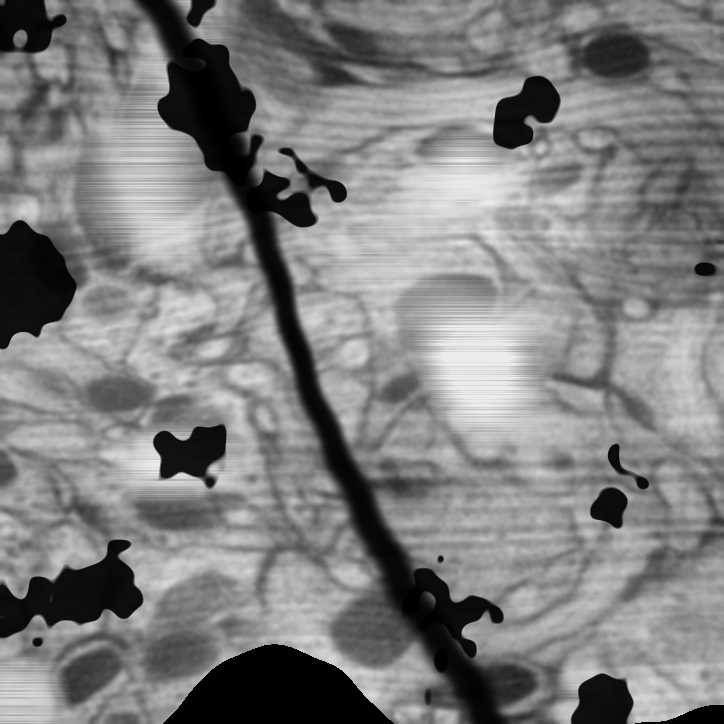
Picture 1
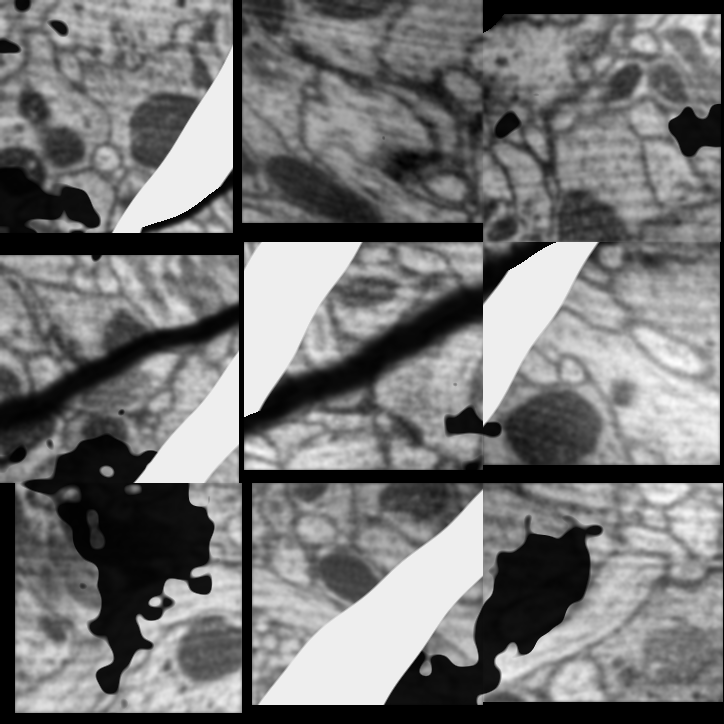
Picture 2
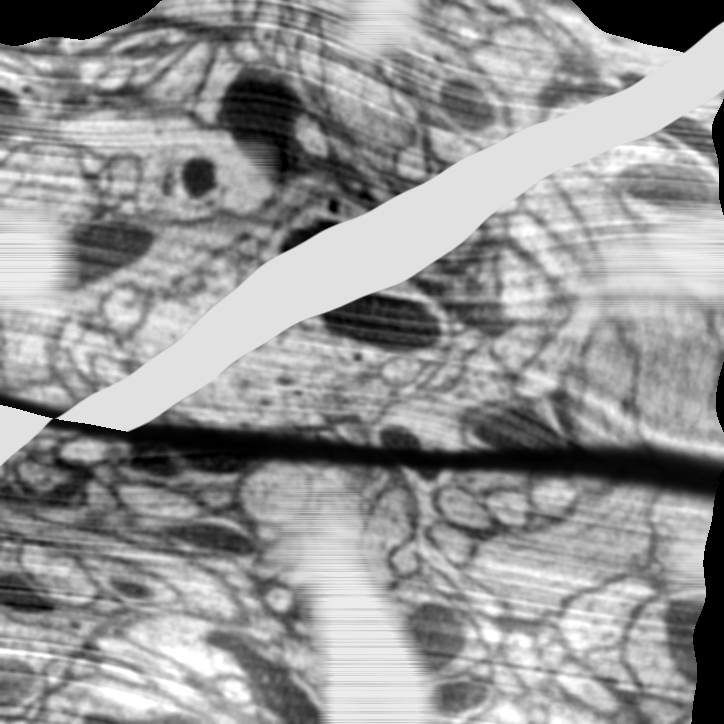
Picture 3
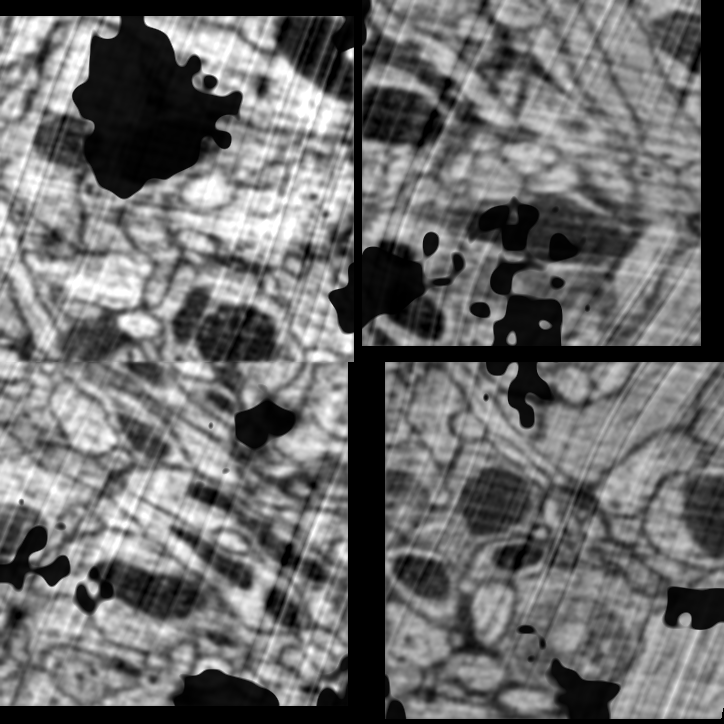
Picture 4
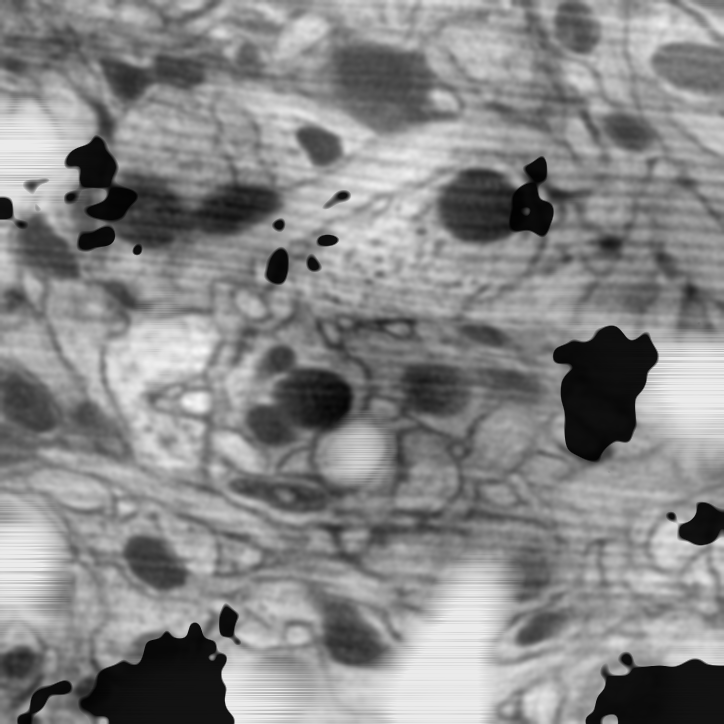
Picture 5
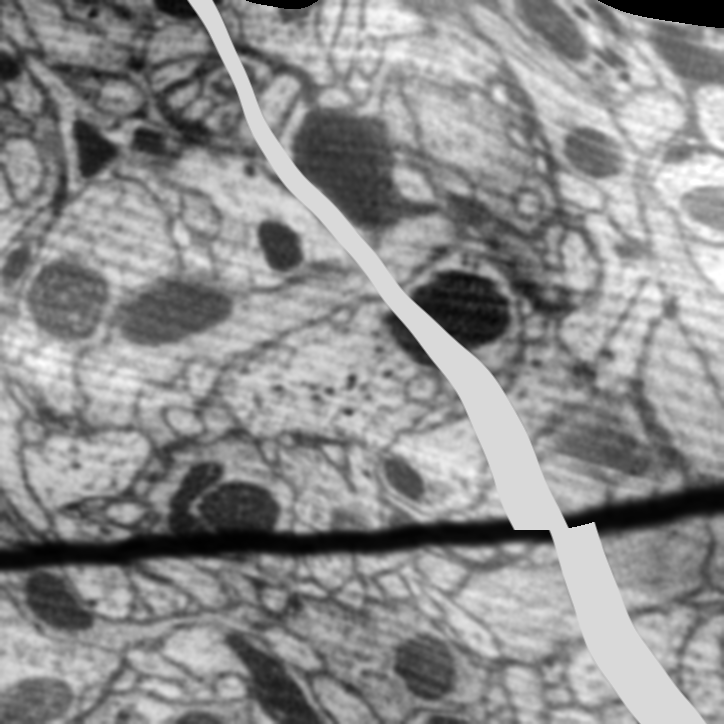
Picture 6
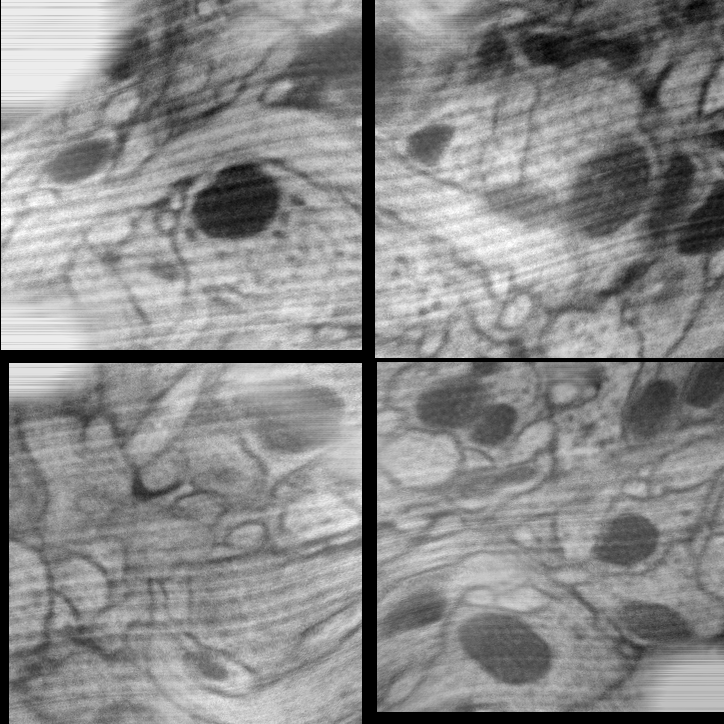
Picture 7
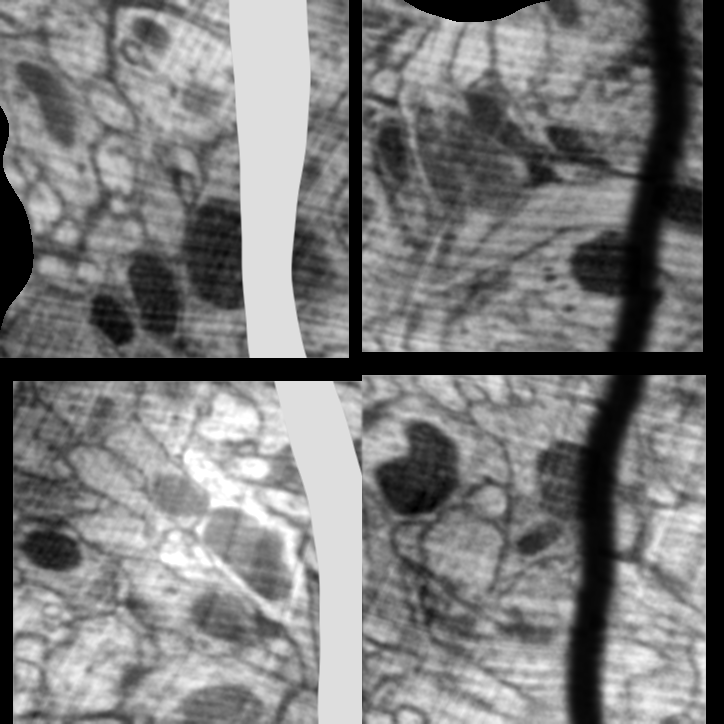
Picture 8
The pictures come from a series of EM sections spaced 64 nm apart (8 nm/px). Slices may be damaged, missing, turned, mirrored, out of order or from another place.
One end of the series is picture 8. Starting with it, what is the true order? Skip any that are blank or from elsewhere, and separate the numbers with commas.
8, 1, 2, 7, 5, 6, 3, 4

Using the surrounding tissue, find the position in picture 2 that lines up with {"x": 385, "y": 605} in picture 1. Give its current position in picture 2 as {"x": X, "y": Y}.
{"x": 564, "y": 410}

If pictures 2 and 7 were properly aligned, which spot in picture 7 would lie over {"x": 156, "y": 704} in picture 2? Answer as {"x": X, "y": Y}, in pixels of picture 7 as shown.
{"x": 313, "y": 235}

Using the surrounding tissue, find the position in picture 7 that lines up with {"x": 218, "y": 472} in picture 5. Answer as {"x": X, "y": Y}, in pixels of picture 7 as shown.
{"x": 545, "y": 461}

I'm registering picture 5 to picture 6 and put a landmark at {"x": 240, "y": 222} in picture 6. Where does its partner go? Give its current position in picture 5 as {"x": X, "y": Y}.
{"x": 278, "y": 132}

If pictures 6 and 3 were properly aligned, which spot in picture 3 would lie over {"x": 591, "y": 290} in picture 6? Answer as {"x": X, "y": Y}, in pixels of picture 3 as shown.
{"x": 529, "y": 299}

